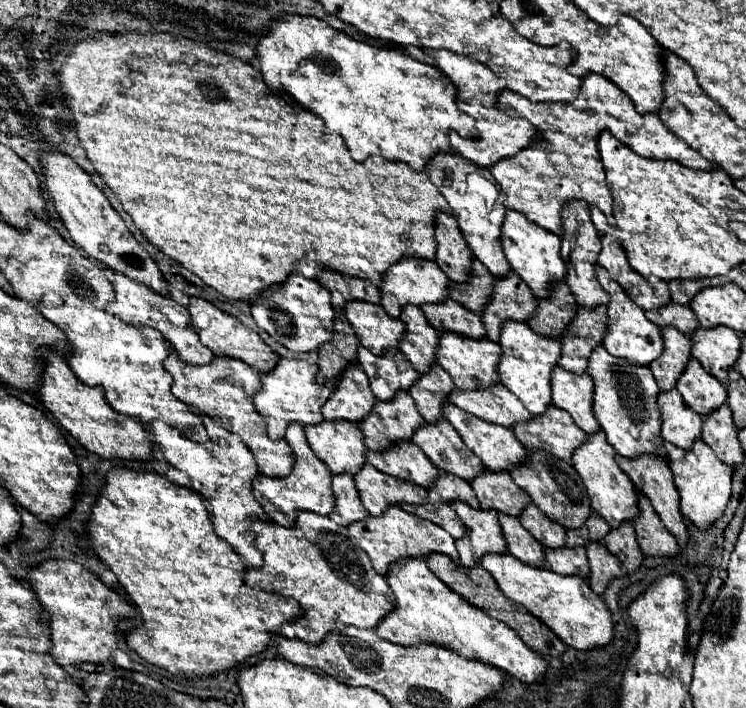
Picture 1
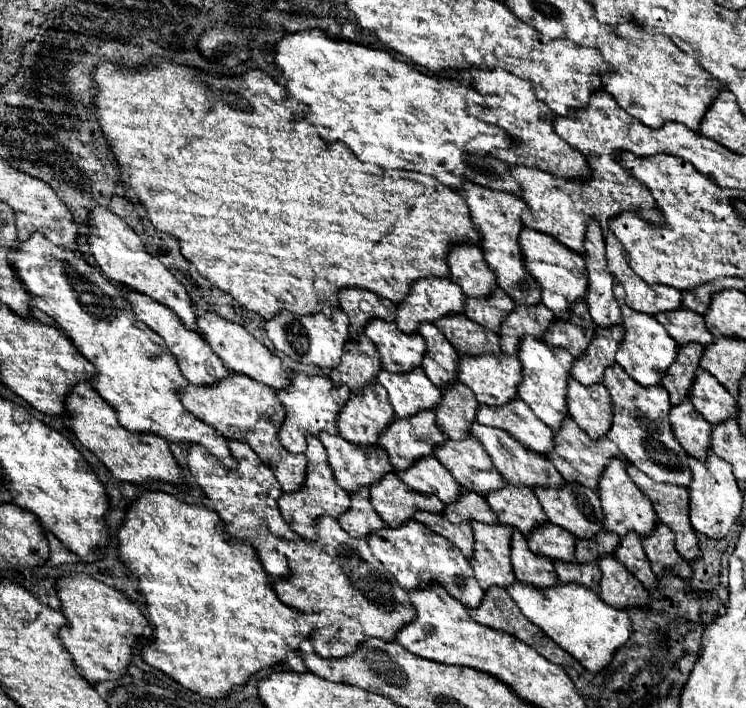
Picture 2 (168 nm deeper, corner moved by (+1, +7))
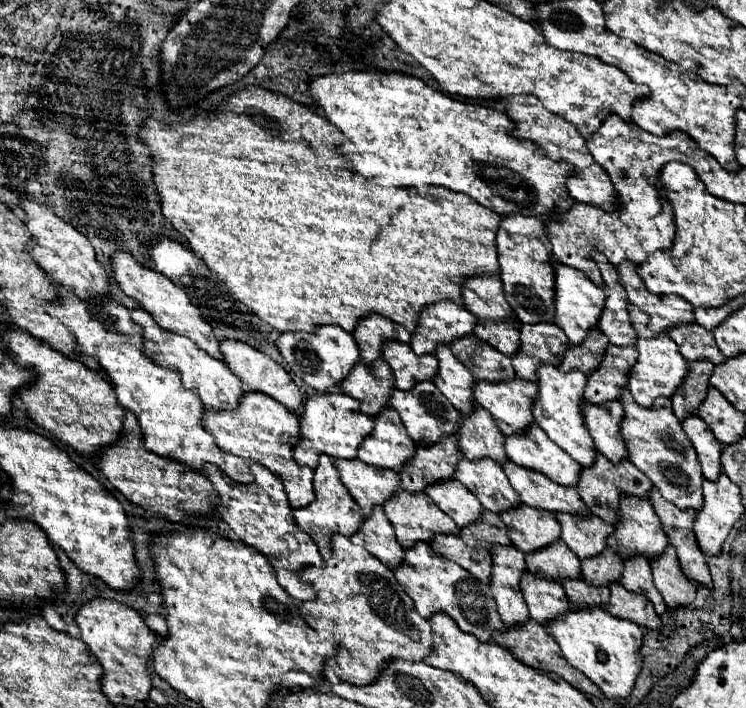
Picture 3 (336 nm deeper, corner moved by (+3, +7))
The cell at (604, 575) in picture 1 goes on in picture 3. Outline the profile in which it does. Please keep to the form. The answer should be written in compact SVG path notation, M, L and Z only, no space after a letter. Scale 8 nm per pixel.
M611 584L611 600L609 612L617 618L631 620L639 626L647 626L651 630L661 630L661 618L655 614L651 602L643 594L627 592L621 584Z

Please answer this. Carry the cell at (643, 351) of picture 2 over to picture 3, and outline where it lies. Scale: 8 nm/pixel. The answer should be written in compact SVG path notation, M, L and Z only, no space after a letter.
M661 334L657 338L653 338L653 336L639 338L637 350L639 350L639 360L635 362L635 366L629 374L629 392L639 406L651 408L655 398L659 398L659 396L671 398L675 394L675 390L683 384L683 380L689 372L689 362L679 354L679 348L667 334Z

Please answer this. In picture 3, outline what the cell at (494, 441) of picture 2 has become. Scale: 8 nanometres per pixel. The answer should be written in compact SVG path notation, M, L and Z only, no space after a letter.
M515 462L503 464L503 470L523 504L533 506L537 510L551 512L551 514L565 512L565 514L589 516L589 508L585 506L585 502L581 500L575 488L559 486L547 476L529 468L525 470Z

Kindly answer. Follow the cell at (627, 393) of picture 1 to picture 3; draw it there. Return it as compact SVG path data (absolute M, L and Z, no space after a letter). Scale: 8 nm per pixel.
M629 390L621 392L621 404L625 408L625 420L621 426L621 434L627 442L629 460L649 476L649 480L655 484L655 488L663 494L665 500L675 504L681 510L703 508L703 474L699 470L699 460L695 454L695 448L691 446L691 440L687 434L683 434L681 422L675 418L671 410L669 398L657 398L653 408L641 408L631 398Z

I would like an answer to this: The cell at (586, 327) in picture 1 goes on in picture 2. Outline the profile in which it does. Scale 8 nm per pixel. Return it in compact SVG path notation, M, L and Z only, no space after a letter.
M597 326L587 350L573 360L571 376L579 382L585 382L583 386L601 382L603 370L615 362L615 350L621 338L623 326L609 326L609 330L605 330L605 326Z

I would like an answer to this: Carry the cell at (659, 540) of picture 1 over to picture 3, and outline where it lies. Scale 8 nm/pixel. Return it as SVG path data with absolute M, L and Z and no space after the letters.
M667 546L667 550L661 554L661 558L651 560L651 570L653 570L655 586L661 592L669 610L685 608L695 600L697 586L695 586L695 582L689 582L683 576L683 570L679 566L673 546Z

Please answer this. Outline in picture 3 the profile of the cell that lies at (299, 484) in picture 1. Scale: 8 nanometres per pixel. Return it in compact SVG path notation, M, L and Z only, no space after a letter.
M325 454L319 458L319 466L315 468L313 486L315 486L315 500L305 508L293 510L293 516L295 516L297 526L313 538L321 556L327 560L327 558L331 558L331 536L333 534L343 534L343 536L349 538L351 534L355 534L363 524L363 514L361 514L357 502L353 500L353 496L343 486L333 460Z

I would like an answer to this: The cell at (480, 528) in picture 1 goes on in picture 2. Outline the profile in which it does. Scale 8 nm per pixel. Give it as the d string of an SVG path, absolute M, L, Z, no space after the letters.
M471 520L475 534L475 552L469 560L475 578L483 590L489 586L509 586L515 580L509 550L511 528L505 524L485 524Z

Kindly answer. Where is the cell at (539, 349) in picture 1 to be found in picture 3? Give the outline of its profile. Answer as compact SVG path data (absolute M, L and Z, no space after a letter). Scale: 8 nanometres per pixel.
M547 364L539 368L539 396L535 398L533 406L533 416L535 422L541 426L541 430L557 444L561 446L573 460L577 460L583 468L591 468L595 462L595 442L585 428L585 418L581 414L581 404L583 404L583 390L585 390L587 376L579 370L571 370L567 374L559 372L555 366Z

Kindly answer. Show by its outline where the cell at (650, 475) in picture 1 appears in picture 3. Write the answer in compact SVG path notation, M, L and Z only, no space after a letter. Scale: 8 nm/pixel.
M653 488L651 496L649 496L657 516L661 518L663 530L669 536L669 544L675 546L683 574L705 586L705 588L713 588L713 580L709 574L709 566L707 566L707 558L703 558L703 552L697 546L695 534L693 534L693 522L697 518L695 510L679 510L677 506L671 506L671 502L667 502L659 490Z

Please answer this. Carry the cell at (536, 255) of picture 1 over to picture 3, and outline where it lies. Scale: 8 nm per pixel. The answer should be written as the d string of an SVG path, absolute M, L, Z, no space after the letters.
M555 264L555 306L557 306L555 324L563 328L571 344L583 342L583 338L587 338L587 330L591 330L591 326L597 326L599 314L603 310L603 298L607 298L603 290L591 284L591 280L587 280L587 276L581 270Z

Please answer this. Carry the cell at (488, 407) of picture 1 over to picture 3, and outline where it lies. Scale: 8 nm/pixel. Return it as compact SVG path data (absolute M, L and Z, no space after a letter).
M531 426L525 434L513 434L505 438L505 450L511 462L529 470L539 470L561 486L577 486L581 466L555 446L539 426Z

